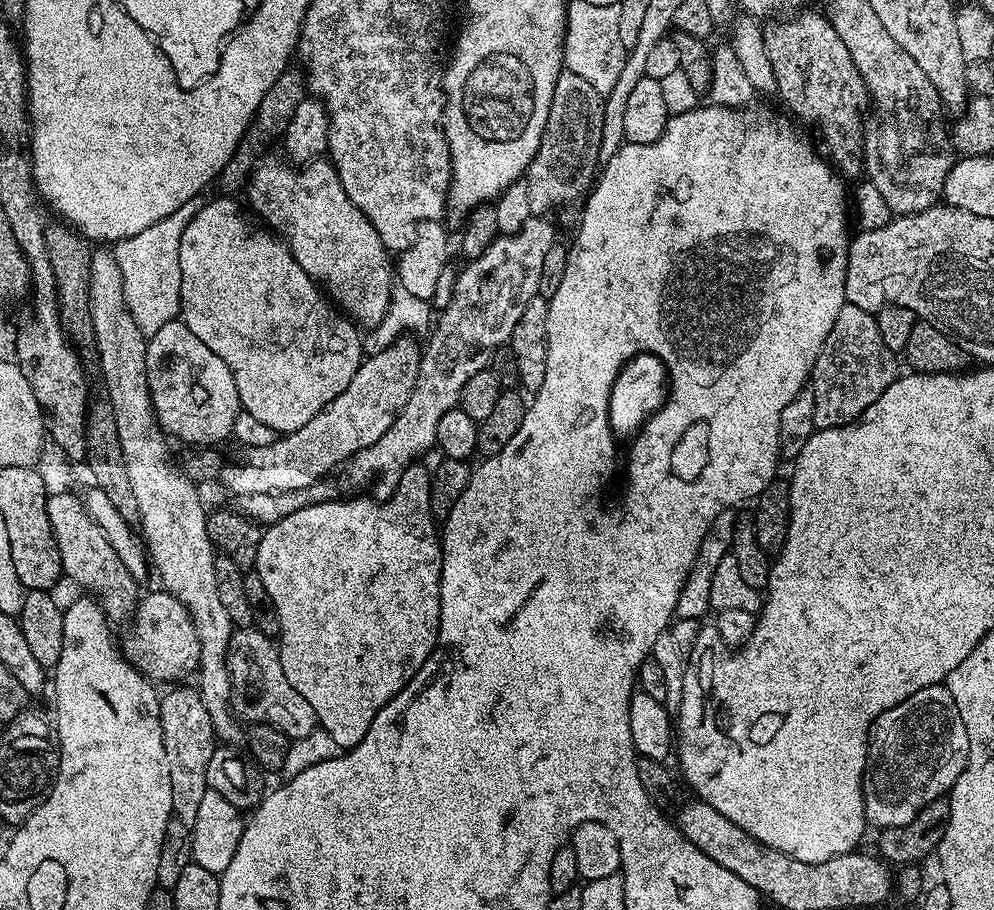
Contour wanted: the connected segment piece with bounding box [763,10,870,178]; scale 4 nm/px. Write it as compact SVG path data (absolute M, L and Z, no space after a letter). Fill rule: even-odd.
M797 11L794 18L780 18L763 25L767 57L777 80L776 92L798 119L816 127L821 136L818 151L837 173L844 178L859 177L864 171L864 122L870 108L868 91L831 19L804 11Z

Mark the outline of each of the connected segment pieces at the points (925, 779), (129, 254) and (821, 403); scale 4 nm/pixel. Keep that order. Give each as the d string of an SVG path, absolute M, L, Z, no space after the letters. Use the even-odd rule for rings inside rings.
M931 684L898 702L886 710L872 723L872 733L868 735L868 757L864 767L864 819L873 829L890 826L906 826L922 806L947 797L952 791L958 774L968 761L968 735L966 726L954 706L954 698L944 684Z
M182 207L174 214L162 218L162 222L154 222L154 226L146 226L146 230L142 230L142 234L134 234L125 240L115 241L114 251L118 270L122 270L126 306L130 310L134 322L138 322L138 330L142 330L145 337L151 338L155 332L162 330L162 326L166 326L166 322L175 320L180 316L182 266L178 258L178 246L182 238L182 230L190 222L191 217L192 212L187 207Z
M844 303L834 326L812 367L810 387L814 390L814 423L817 429L840 428L859 420L861 414L896 381L897 353L890 351L878 334L875 315Z

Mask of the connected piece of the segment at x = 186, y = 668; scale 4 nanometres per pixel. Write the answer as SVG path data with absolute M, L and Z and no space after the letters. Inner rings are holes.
M157 590L152 592L148 597L141 599L137 603L135 613L127 625L128 633L124 636L124 644L122 640L122 655L128 663L132 664L137 671L144 674L147 679L153 682L159 680L176 680L172 682L180 682L183 676L188 676L197 671L200 666L200 643L198 642L198 634L194 630L194 622L190 618L190 614L185 610L184 604L178 602L178 598L174 598L168 592Z

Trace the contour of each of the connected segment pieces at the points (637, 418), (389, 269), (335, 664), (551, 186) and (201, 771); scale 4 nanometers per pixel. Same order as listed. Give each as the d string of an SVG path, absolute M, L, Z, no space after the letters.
M639 348L638 355L633 359L620 363L618 374L621 378L629 376L632 380L644 380L644 388L639 388L634 381L626 381L627 379L617 383L606 402L613 437L617 441L628 442L635 437L637 432L644 429L646 422L650 422L658 410L662 410L662 406L670 403L672 393L670 382L676 377L676 372L672 372L672 364L668 364L668 360L664 360L664 356L660 356L660 352L652 352L652 348Z
M268 159L257 163L246 185L253 210L287 244L298 266L320 285L331 303L357 325L372 329L386 314L394 287L394 260L378 238L378 230L342 190L331 159L310 160L299 170L283 159Z
M420 462L411 464L387 500L379 501L368 494L356 494L353 500L337 498L321 504L307 504L302 510L282 518L278 523L267 525L260 538L254 572L262 578L262 586L266 586L266 594L278 614L280 665L290 686L294 686L294 690L298 690L298 694L302 694L302 698L314 706L317 725L334 738L341 750L358 746L358 742L366 738L370 722L374 722L376 715L404 689L404 685L412 681L414 674L418 674L420 667L428 661L429 654L436 648L436 635L440 632L440 579L444 554L438 524L431 514L432 472L422 465Z
M567 70L561 71L558 82L554 86L550 114L546 118L546 126L542 130L542 142L538 146L526 173L528 201L533 213L548 214L551 208L558 207L563 200L568 200L571 196L587 197L598 172L603 117L604 97L598 94L598 90L594 90L594 86L589 86L583 78L578 78L578 74Z
M176 686L159 699L159 718L163 734L163 750L166 753L167 772L170 774L171 808L175 819L187 828L192 828L198 818L199 803L208 789L206 767L216 747L216 735L205 704L195 688Z

